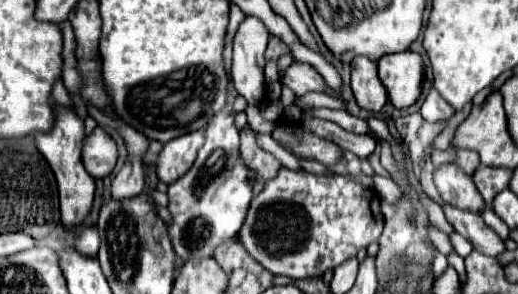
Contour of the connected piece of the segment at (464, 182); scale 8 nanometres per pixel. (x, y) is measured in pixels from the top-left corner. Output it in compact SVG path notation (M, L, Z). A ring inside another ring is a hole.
M443 165L435 169L435 185L445 203L457 205L457 209L473 209L477 215L485 211L485 201L473 185L473 179L457 165Z

